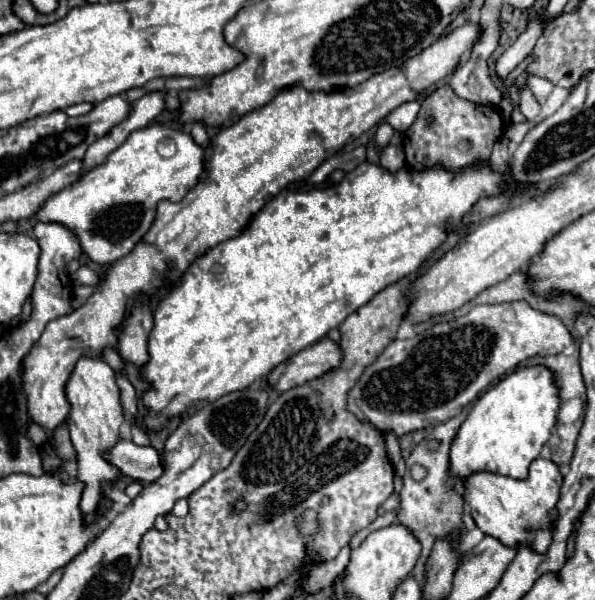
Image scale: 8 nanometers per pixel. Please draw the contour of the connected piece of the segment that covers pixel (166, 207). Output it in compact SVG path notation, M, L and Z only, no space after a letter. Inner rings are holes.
M465 22L463 26L455 28L451 34L441 36L437 42L433 42L425 52L417 54L415 58L409 58L401 68L391 68L385 72L379 72L377 76L371 76L365 80L365 84L359 84L357 88L337 90L337 92L309 92L301 86L285 88L281 90L269 104L263 108L257 108L249 114L245 114L237 124L221 130L211 144L207 146L207 178L201 178L193 190L187 192L187 196L179 202L163 200L157 206L157 216L151 226L151 230L143 236L143 240L133 248L133 252L121 260L117 260L109 272L103 278L103 284L95 290L95 294L77 310L73 310L67 316L61 316L57 320L51 320L45 326L45 332L37 340L37 344L29 350L29 356L23 360L23 380L25 380L25 394L29 400L29 420L43 426L45 430L55 430L59 424L65 422L69 414L69 402L65 398L65 384L75 368L75 362L81 358L81 354L87 356L101 356L103 348L115 348L119 338L119 328L125 320L125 316L135 306L135 296L139 292L151 294L153 288L159 288L163 282L183 276L183 272L191 266L191 262L205 254L211 246L217 246L223 240L235 238L241 234L241 230L247 226L249 218L253 218L265 202L279 194L289 182L299 182L307 178L327 156L341 150L347 142L359 138L363 132L377 126L391 110L401 106L403 102L415 100L423 90L427 90L431 84L437 84L447 74L451 74L463 54L471 50L481 38L481 28L477 22Z

